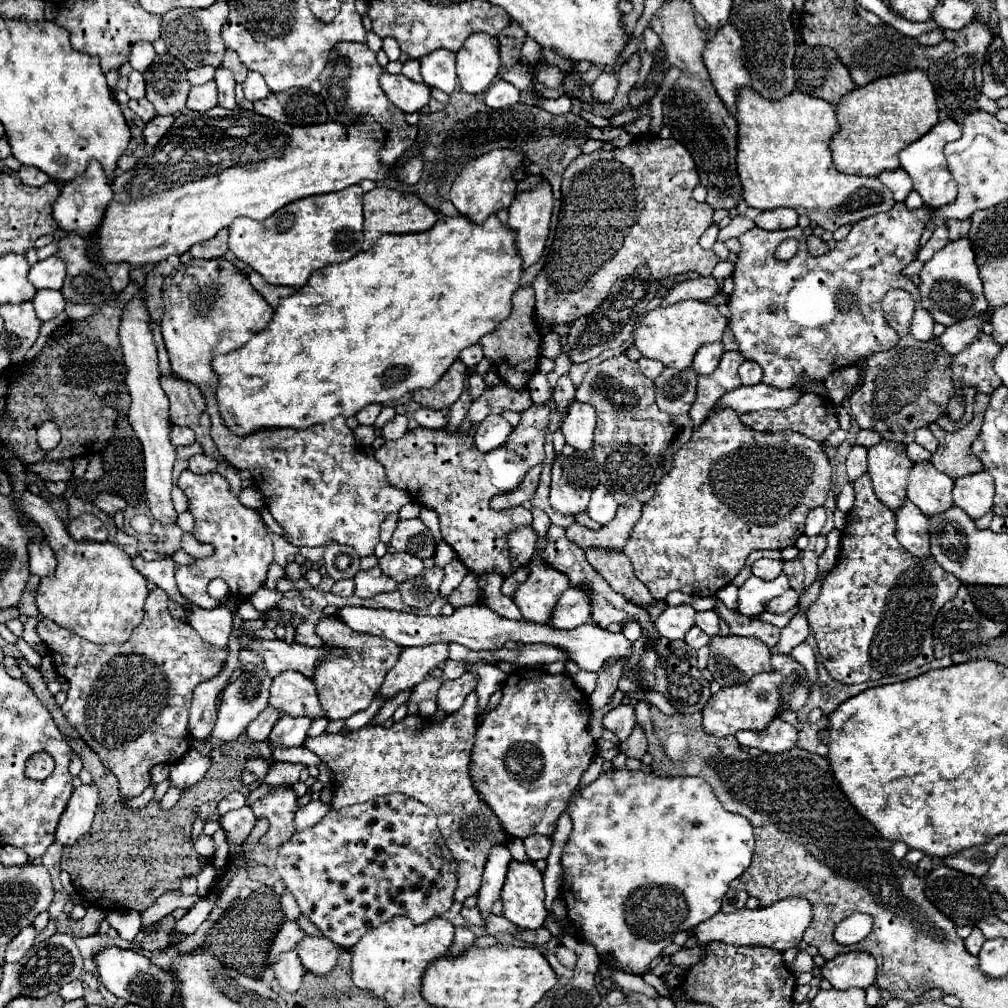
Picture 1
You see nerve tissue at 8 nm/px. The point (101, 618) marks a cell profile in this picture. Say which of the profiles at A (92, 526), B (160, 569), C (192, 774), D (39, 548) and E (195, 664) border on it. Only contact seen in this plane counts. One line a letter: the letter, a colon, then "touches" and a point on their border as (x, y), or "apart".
A: touches (81, 539)
B: touches (137, 571)
C: apart
D: touches (55, 558)
E: touches (93, 641)

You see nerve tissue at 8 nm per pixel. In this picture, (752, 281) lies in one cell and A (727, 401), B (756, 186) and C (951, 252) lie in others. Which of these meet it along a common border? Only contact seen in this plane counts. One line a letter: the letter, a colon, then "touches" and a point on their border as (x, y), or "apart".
A: touches (780, 388)
B: touches (874, 213)
C: touches (924, 307)

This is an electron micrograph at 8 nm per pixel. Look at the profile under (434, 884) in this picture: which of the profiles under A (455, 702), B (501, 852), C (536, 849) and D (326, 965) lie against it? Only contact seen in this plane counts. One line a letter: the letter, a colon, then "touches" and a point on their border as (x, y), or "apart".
A: apart
B: apart
C: apart
D: touches (331, 941)

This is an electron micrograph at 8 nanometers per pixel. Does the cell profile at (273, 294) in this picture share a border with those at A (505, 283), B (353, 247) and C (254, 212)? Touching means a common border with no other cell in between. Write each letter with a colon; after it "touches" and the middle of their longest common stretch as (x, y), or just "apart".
A: touches (285, 297)
B: touches (271, 283)
C: apart

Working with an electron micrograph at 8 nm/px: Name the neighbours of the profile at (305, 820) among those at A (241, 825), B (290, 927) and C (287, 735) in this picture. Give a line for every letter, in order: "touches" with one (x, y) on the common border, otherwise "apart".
A: apart
B: apart
C: apart

